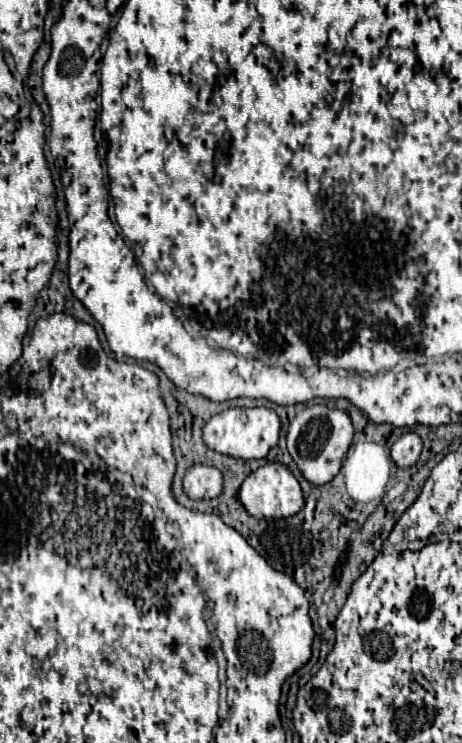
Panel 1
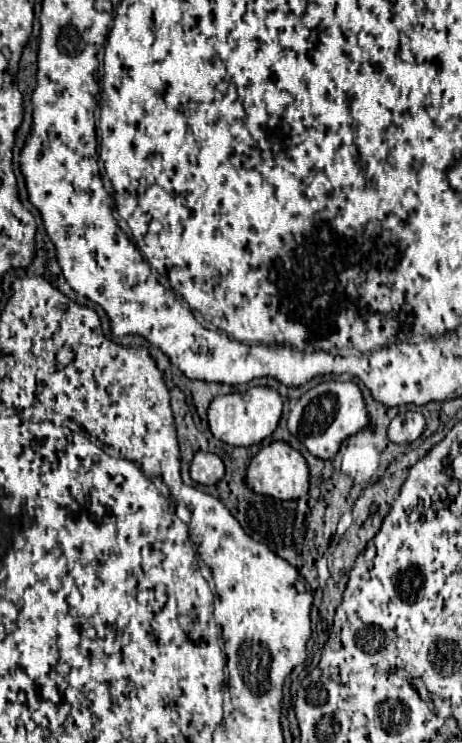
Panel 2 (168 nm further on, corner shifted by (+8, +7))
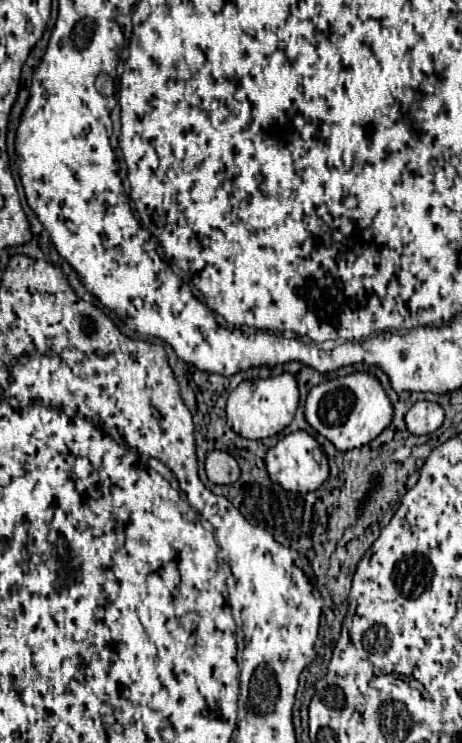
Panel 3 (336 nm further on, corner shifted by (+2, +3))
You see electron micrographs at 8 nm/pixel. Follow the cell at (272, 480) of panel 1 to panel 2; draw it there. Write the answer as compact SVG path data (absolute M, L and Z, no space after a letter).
M273 441L271 445L263 447L249 465L247 471L247 483L255 493L263 493L263 495L271 495L275 499L299 499L303 495L307 495L309 491L309 467L305 457L293 449L289 443L285 441Z

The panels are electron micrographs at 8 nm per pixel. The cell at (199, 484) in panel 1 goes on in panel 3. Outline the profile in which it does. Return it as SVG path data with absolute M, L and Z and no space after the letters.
M211 451L205 459L205 473L211 483L217 485L229 485L235 483L239 477L239 465L237 461L223 451Z

